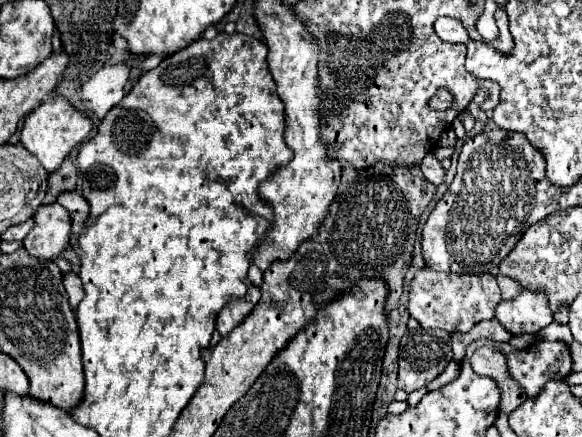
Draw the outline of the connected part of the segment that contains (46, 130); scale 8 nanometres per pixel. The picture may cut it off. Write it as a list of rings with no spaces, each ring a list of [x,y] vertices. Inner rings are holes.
[[[50,96],[34,112],[28,114],[20,132],[20,140],[22,146],[30,154],[34,154],[48,172],[54,172],[62,164],[62,160],[72,152],[72,148],[88,138],[90,130],[92,120],[84,112],[76,110],[64,96]]]

